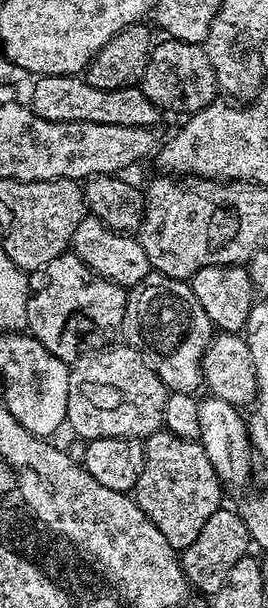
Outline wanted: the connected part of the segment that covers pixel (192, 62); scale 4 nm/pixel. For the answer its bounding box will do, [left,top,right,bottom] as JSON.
[140,37,219,117]

